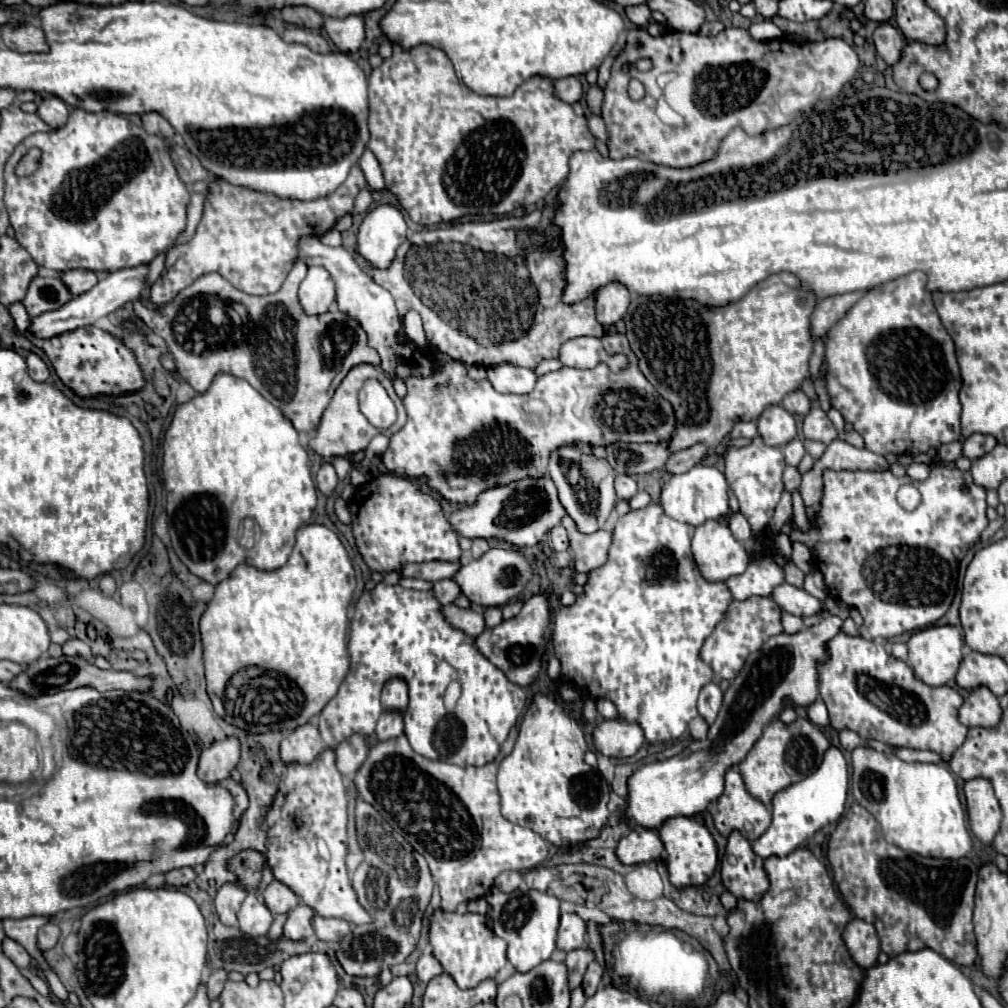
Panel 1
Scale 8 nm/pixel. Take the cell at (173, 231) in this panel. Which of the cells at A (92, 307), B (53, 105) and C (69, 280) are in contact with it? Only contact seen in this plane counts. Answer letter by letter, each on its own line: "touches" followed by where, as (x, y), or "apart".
A: touches (123, 268)
B: touches (65, 123)
C: touches (80, 268)

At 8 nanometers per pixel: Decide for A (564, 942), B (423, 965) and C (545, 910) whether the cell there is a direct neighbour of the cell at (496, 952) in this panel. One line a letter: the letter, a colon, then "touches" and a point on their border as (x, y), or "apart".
A: apart
B: touches (437, 960)
C: touches (500, 937)

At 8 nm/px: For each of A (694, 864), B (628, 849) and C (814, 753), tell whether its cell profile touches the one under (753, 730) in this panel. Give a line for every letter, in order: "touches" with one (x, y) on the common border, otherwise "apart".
A: touches (674, 816)
B: touches (645, 827)
C: touches (757, 739)

